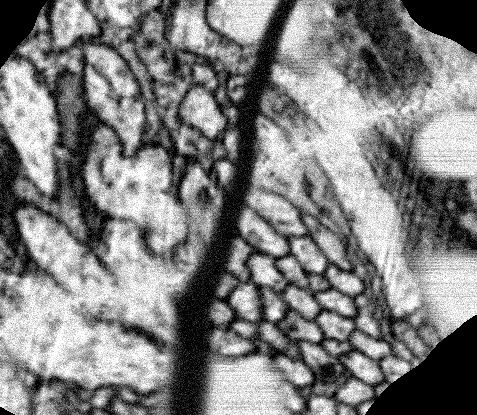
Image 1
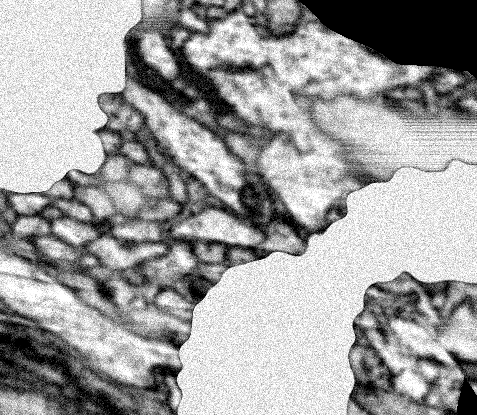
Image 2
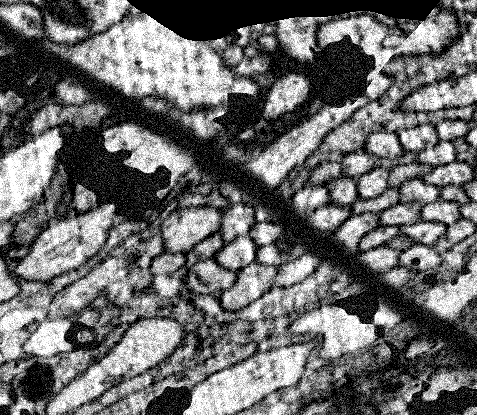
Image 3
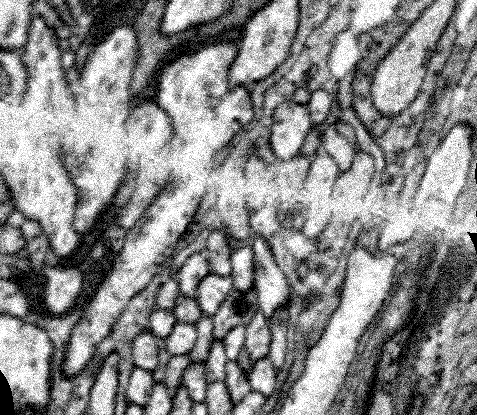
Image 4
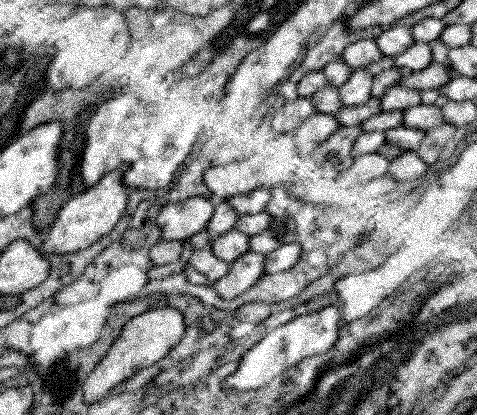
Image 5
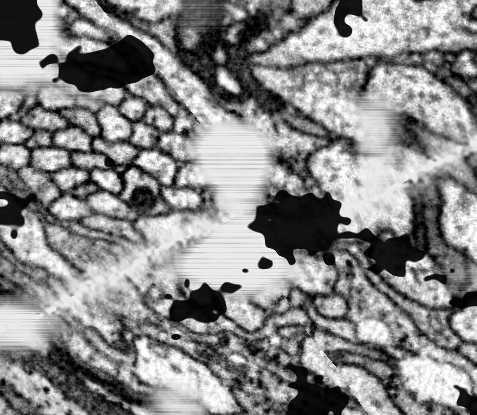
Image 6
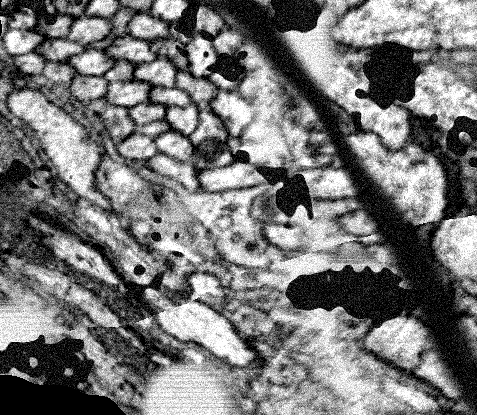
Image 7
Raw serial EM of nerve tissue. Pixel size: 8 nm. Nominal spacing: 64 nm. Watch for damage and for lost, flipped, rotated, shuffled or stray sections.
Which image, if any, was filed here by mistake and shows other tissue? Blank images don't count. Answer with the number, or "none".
none

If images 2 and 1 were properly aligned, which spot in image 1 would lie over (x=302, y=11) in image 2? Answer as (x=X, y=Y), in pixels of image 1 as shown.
(x=30, y=386)

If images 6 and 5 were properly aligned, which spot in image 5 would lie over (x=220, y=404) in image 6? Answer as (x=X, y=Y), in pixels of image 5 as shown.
(x=261, y=372)

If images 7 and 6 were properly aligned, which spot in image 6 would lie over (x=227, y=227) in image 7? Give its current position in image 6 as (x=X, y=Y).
(x=154, y=283)

